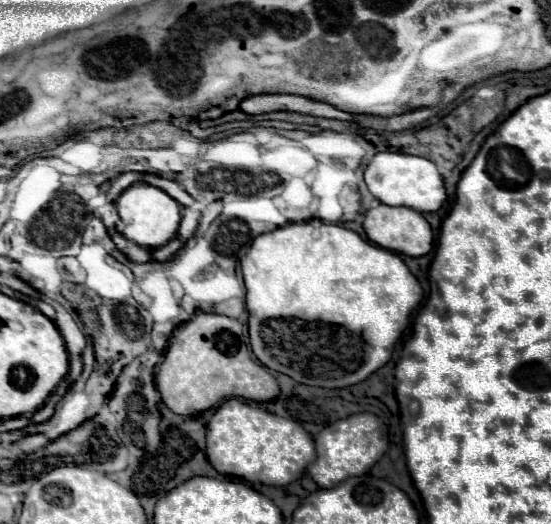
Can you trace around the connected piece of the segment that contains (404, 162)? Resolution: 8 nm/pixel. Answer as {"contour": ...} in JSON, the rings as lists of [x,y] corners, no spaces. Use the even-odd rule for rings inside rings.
{"contour":[[[391,151],[377,153],[365,169],[365,183],[371,195],[381,203],[393,205],[393,207],[399,207],[399,205],[409,207],[421,213],[437,211],[447,199],[443,177],[437,171],[435,163],[431,163],[425,157],[415,157],[405,153],[391,153]]]}

